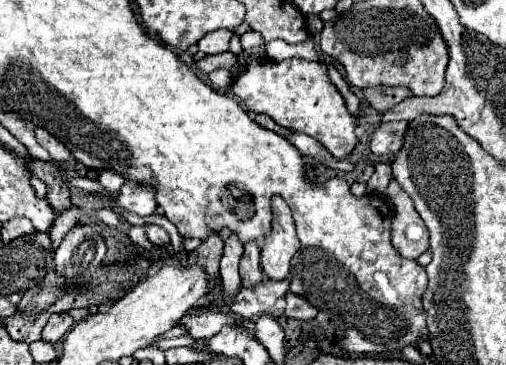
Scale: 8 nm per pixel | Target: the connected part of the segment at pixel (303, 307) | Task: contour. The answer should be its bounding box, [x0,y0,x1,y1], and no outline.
[285,292,317,320]

